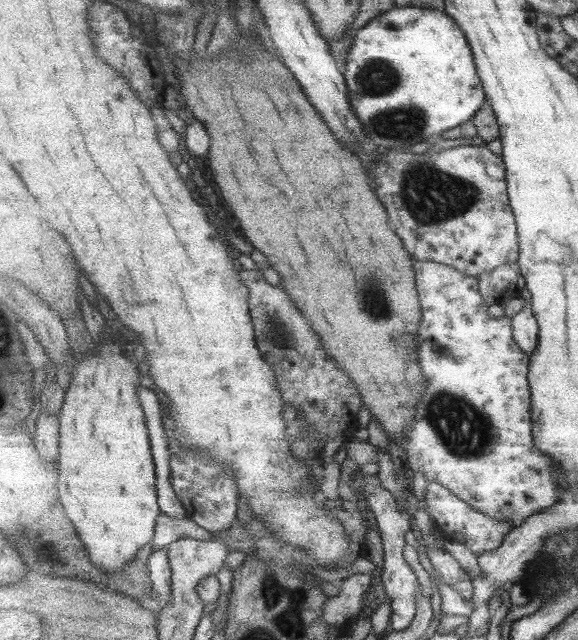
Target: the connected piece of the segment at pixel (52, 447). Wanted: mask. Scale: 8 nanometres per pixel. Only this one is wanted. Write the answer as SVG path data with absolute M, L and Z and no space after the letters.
M41 411L36 420L33 437L36 448L44 461L57 461L61 456L60 445L60 425L57 414L48 414Z

